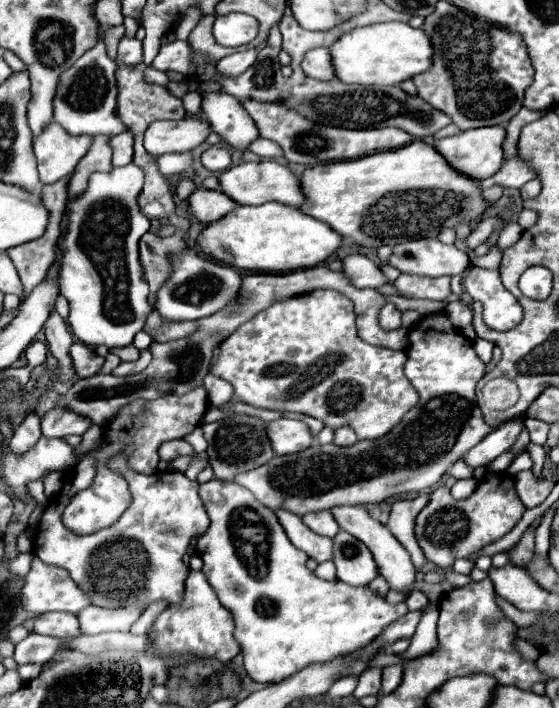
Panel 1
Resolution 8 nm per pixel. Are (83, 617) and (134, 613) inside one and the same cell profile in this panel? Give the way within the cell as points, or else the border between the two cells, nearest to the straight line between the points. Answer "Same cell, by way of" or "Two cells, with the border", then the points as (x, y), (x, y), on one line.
Same cell, by way of (87, 621)

